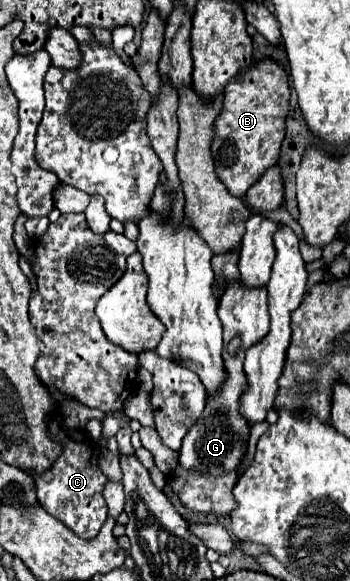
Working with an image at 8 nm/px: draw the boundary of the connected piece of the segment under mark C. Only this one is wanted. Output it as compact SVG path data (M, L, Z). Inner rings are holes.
M54 402L54 412L48 416L48 436L62 446L62 454L56 458L54 466L44 472L26 470L34 480L34 490L38 502L48 510L48 514L62 520L74 534L82 538L96 538L106 516L108 508L102 496L102 490L108 478L102 474L98 466L98 450L100 446L90 440L84 428L68 428L58 414L58 404Z

